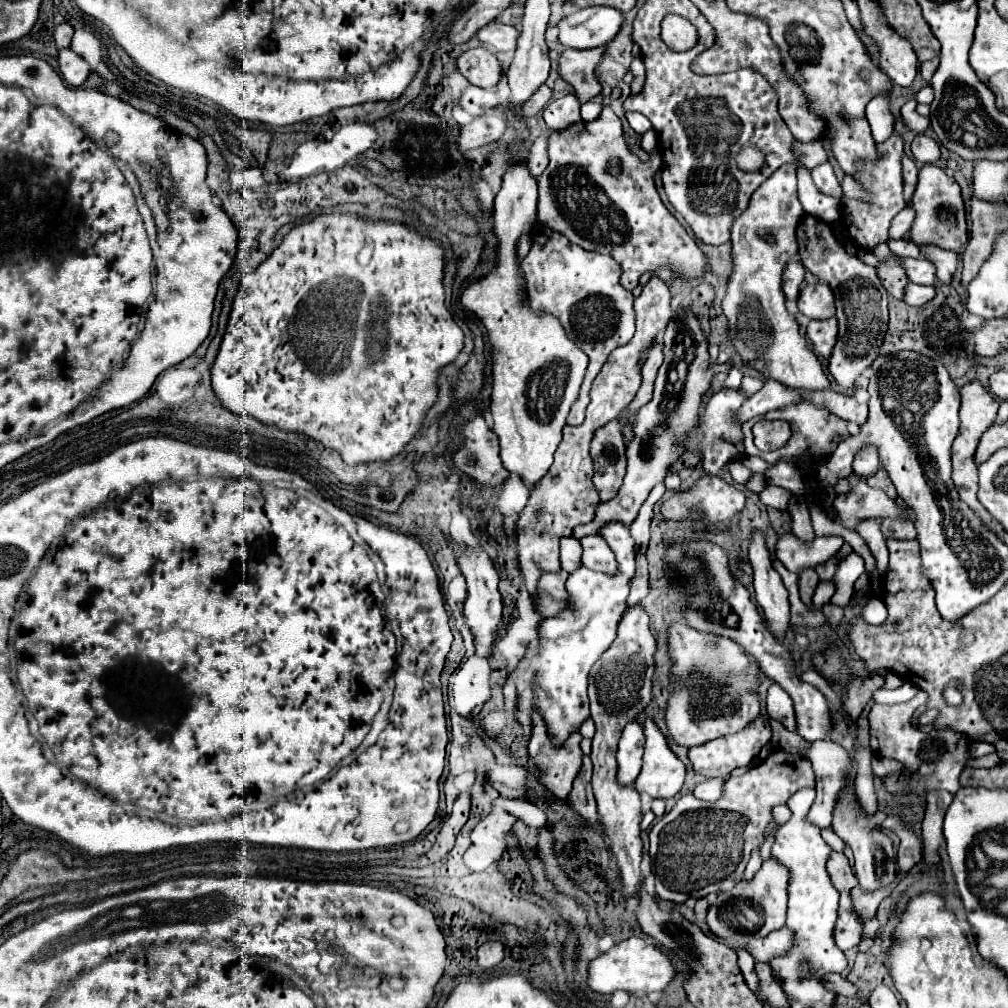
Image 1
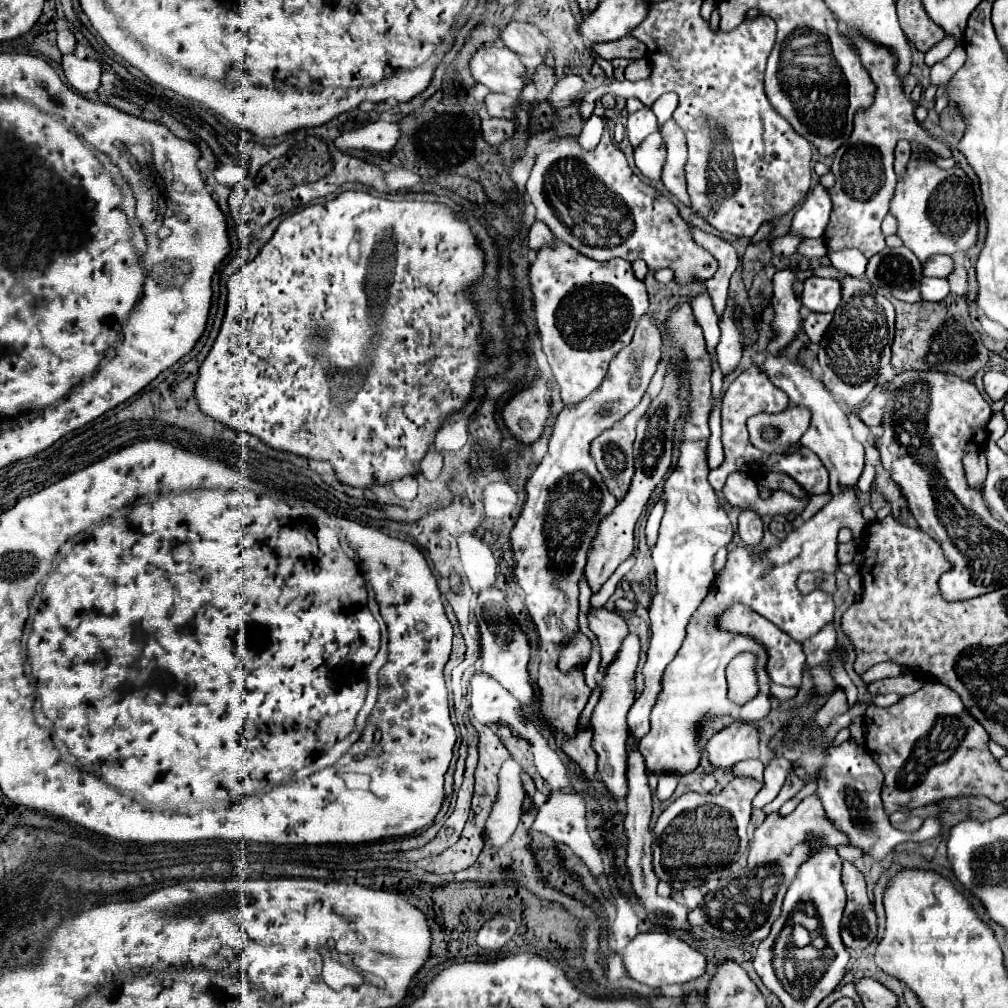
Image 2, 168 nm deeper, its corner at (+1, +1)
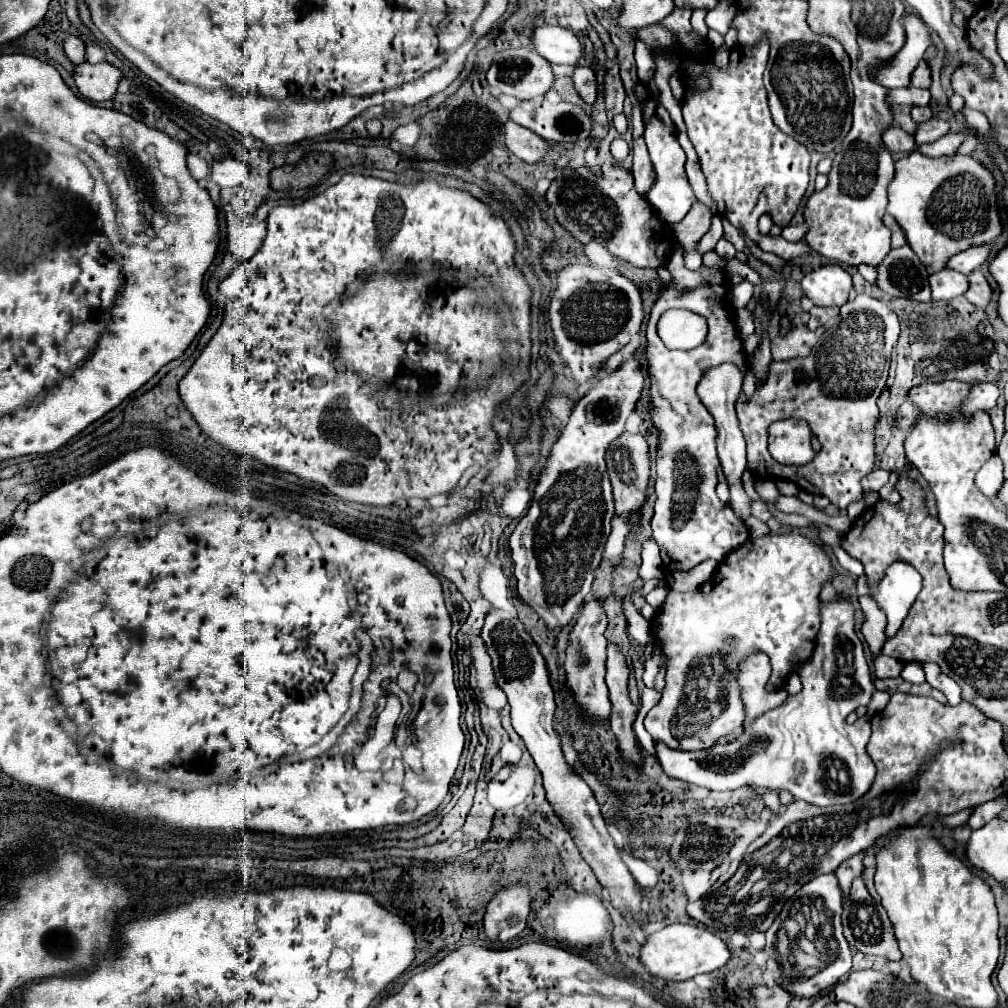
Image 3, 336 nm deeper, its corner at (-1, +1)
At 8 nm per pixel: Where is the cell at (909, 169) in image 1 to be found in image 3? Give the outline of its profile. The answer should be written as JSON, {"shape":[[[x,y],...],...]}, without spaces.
{"shape":[[[892,127],[886,129],[886,133],[882,133],[882,143],[886,145],[886,149],[890,149],[892,153],[908,153],[914,149],[914,137],[906,131],[902,131],[900,127]]]}

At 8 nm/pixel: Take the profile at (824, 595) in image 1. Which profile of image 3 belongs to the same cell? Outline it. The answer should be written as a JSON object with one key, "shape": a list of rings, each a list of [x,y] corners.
{"shape":[[[833,547],[833,553],[838,563],[849,571],[851,574],[860,577],[864,574],[864,567],[861,562],[852,558],[844,549],[841,547]]]}

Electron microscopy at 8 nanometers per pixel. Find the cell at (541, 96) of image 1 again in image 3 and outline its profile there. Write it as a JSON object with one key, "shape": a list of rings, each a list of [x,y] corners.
{"shape":[[[578,67],[574,71],[574,87],[586,103],[594,103],[598,95],[598,81],[592,67]]]}

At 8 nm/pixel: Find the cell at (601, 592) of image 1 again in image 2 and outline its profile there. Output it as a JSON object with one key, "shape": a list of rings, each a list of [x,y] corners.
{"shape":[[[576,631],[576,637],[570,637],[568,645],[562,649],[558,665],[560,669],[564,669],[564,673],[568,673],[568,669],[584,667],[590,661],[590,653],[592,653],[590,637],[582,631]]]}

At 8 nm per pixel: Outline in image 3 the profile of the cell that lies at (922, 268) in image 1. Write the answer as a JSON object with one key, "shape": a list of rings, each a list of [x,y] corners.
{"shape":[[[992,243],[980,245],[980,247],[970,247],[970,249],[954,255],[954,257],[948,261],[948,267],[950,267],[950,269],[956,269],[956,271],[960,271],[960,273],[970,275],[972,271],[980,269],[980,267],[988,261],[992,247],[994,247]]]}

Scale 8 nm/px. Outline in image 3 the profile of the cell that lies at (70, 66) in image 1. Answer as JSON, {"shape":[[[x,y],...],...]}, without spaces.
{"shape":[[[82,63],[74,69],[74,81],[78,91],[90,101],[108,101],[114,97],[118,83],[122,79],[122,71],[110,63]]]}

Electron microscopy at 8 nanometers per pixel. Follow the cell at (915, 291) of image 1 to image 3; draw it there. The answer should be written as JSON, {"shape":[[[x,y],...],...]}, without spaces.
{"shape":[[[944,269],[940,273],[930,275],[930,287],[932,287],[932,299],[934,301],[950,301],[958,295],[966,293],[968,277],[964,273],[956,273],[954,269]]]}

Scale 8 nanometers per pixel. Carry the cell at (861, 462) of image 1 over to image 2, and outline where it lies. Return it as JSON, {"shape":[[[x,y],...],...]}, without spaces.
{"shape":[[[866,463],[866,467],[864,467],[864,473],[860,475],[860,481],[858,481],[858,489],[860,489],[862,493],[868,493],[868,491],[870,491],[870,487],[872,487],[872,481],[874,481],[874,475],[876,475],[874,467],[872,467],[870,463]]]}

